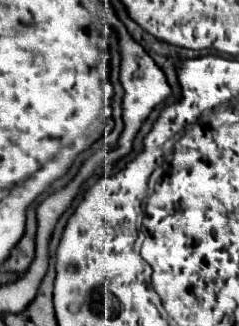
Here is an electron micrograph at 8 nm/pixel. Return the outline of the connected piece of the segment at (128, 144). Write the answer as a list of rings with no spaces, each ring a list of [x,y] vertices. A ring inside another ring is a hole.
[[[119,21],[119,23],[109,23],[111,29],[117,33],[117,39],[119,41],[125,41],[125,51],[127,55],[125,68],[121,67],[121,85],[123,85],[123,99],[121,99],[121,107],[123,107],[123,131],[119,135],[119,139],[112,151],[114,155],[107,155],[104,161],[100,161],[100,152],[97,151],[93,154],[93,157],[99,159],[99,164],[110,165],[115,164],[118,160],[127,155],[127,153],[132,151],[133,137],[135,133],[139,131],[141,123],[147,119],[147,115],[153,111],[155,105],[159,105],[163,99],[167,99],[171,95],[171,87],[167,85],[167,79],[165,79],[165,73],[155,65],[155,61],[147,55],[147,51],[135,43],[135,39],[127,33],[125,25]]]

